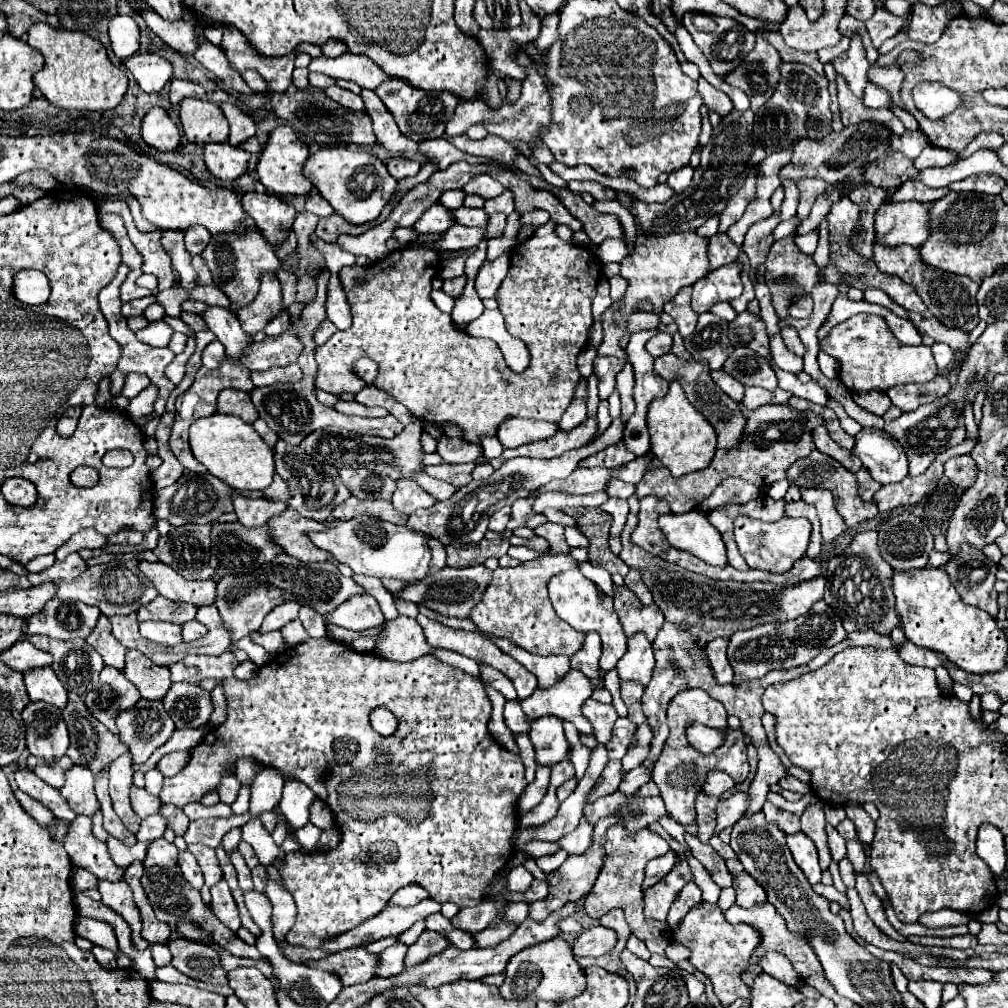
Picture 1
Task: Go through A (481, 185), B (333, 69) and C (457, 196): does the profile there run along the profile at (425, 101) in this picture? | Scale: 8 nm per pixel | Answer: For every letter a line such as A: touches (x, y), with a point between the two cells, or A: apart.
A: apart
B: touches (383, 82)
C: apart

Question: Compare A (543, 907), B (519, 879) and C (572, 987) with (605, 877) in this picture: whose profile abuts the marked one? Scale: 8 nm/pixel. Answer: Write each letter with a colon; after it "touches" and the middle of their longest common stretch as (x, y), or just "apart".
A: touches (603, 859)
B: apart
C: apart

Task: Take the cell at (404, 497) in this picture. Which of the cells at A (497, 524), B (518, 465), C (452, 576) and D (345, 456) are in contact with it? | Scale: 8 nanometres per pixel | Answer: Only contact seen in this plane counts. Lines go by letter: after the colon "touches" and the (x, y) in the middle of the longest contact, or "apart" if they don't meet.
A: apart
B: touches (423, 508)
C: apart
D: touches (420, 486)

